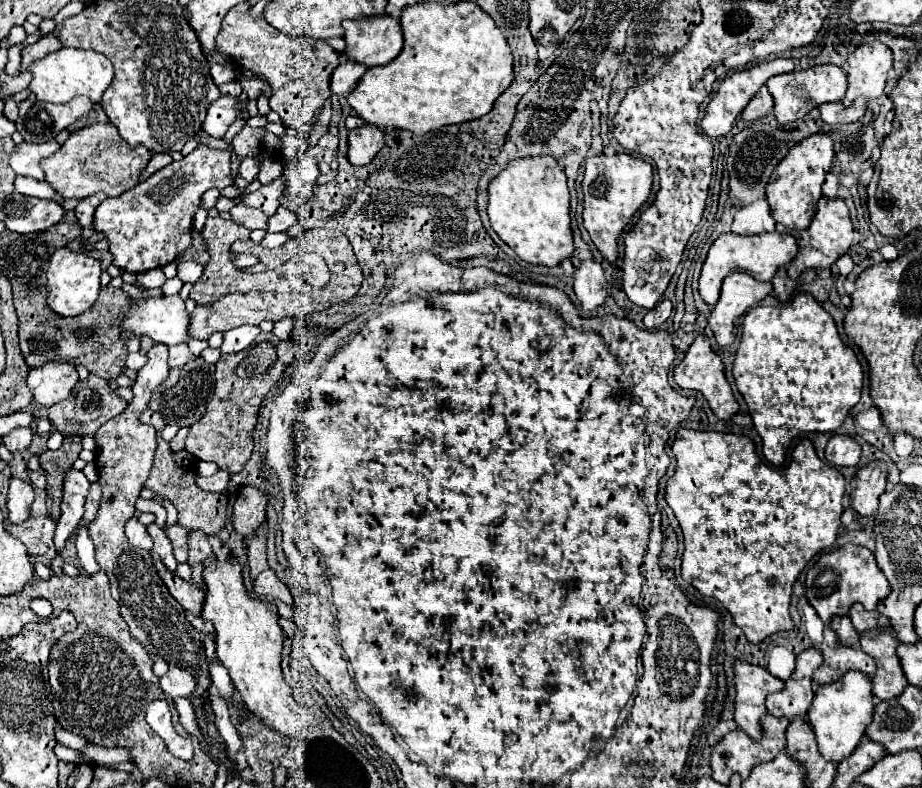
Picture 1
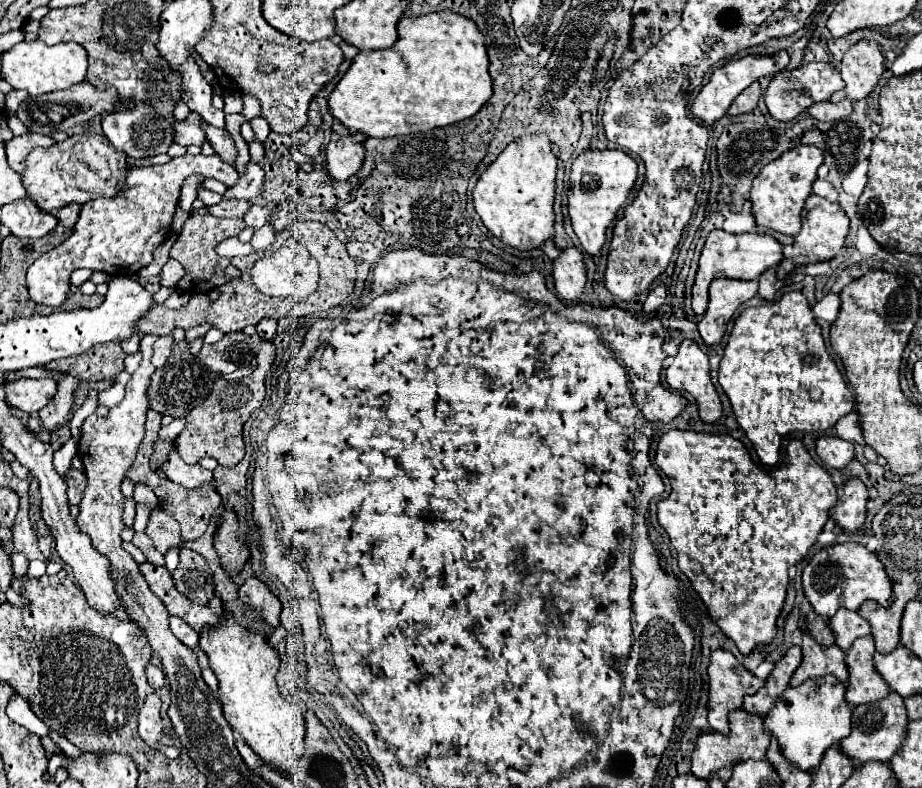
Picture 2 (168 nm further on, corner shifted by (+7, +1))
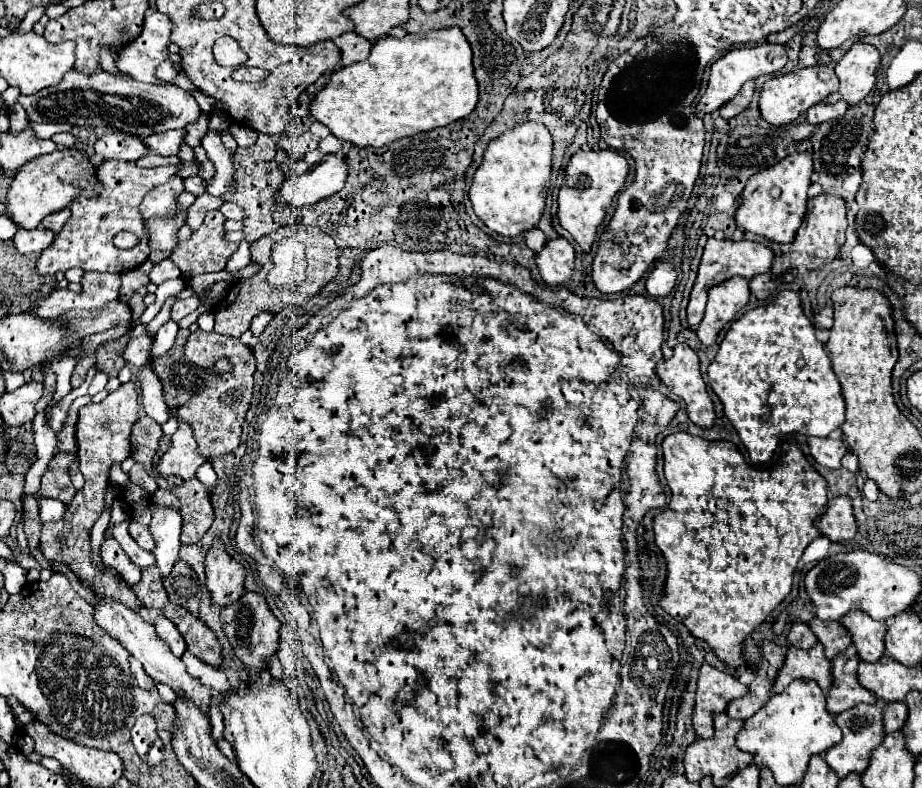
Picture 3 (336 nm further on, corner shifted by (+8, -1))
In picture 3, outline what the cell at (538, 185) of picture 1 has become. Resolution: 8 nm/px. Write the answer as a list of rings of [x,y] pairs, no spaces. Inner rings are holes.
[[[521,121],[513,129],[489,141],[483,161],[473,175],[469,197],[475,215],[495,233],[517,237],[537,227],[545,209],[545,197],[551,177],[551,133],[543,123]]]

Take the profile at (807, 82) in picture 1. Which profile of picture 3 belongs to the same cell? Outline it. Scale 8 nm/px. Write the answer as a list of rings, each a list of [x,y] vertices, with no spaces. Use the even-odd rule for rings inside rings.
[[[805,67],[801,71],[791,71],[785,75],[771,77],[763,83],[759,93],[759,111],[761,117],[771,125],[789,125],[809,107],[823,103],[829,93],[839,89],[839,79],[831,67]]]

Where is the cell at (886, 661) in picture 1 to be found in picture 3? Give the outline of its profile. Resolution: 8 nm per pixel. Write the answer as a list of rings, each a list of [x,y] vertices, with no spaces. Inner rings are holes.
[[[851,647],[843,649],[835,659],[831,659],[831,673],[833,683],[827,693],[827,711],[831,715],[841,713],[843,709],[851,709],[859,703],[875,703],[877,699],[867,689],[857,685],[857,665],[859,665],[857,651]]]

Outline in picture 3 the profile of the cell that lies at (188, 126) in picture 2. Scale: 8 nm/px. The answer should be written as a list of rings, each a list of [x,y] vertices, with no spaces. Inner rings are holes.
[[[175,129],[175,131],[165,131],[165,133],[155,133],[145,137],[145,147],[149,147],[157,155],[177,155],[179,145],[183,143],[185,129]]]

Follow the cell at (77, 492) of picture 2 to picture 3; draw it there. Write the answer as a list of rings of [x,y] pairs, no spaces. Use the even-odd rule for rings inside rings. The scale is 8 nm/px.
[[[57,453],[45,475],[41,477],[41,489],[39,489],[39,497],[51,497],[51,499],[59,499],[63,503],[69,503],[75,495],[75,487],[69,479],[67,467],[75,461],[75,455],[71,453]]]

